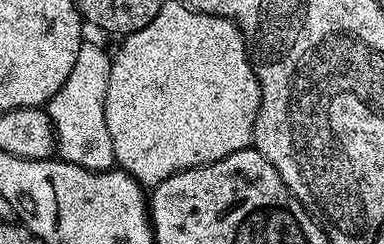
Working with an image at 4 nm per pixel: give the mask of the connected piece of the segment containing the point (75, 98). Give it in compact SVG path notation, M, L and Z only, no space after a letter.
M84 41L77 49L77 61L73 61L73 70L65 77L65 85L45 104L47 116L53 121L55 145L58 158L90 171L110 171L116 166L113 153L113 137L109 137L109 125L105 125L105 93L109 93L109 73L112 56L106 55L97 44Z

